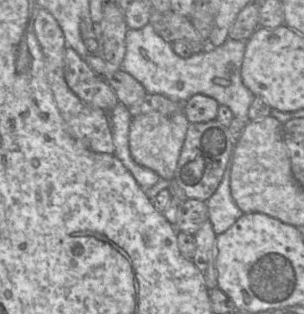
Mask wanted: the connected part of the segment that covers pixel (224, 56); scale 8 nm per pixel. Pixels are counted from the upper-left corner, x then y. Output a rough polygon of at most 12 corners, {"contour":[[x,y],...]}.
{"contour":[[148,23],[128,28],[121,69],[147,93],[195,94],[243,124],[246,41],[182,58]]}

